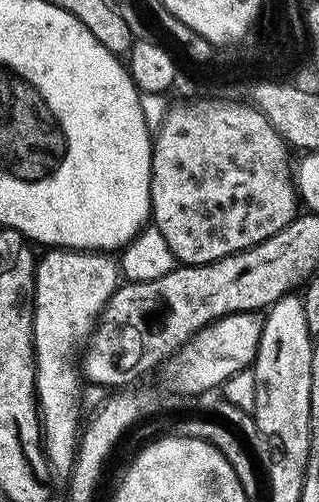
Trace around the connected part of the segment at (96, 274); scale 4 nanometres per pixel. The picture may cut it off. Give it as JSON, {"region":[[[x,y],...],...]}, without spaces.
{"region":[[[50,248],[46,255],[37,259],[34,267],[34,288],[32,291],[32,309],[34,312],[34,360],[36,373],[34,387],[38,390],[38,413],[42,415],[42,447],[46,450],[46,459],[51,475],[69,475],[78,452],[80,422],[78,424],[78,398],[74,393],[80,382],[80,366],[70,359],[70,349],[81,338],[89,339],[93,335],[96,319],[114,291],[120,285],[120,262],[113,253],[100,250],[68,250]]]}

